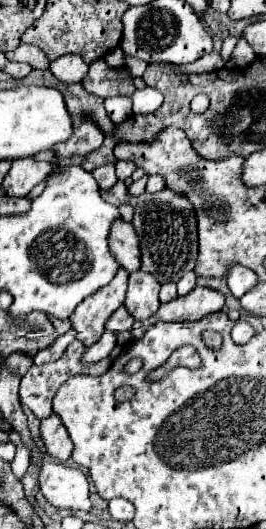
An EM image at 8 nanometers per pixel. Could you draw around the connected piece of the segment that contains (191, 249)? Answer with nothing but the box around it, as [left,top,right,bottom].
[103,182,199,284]

